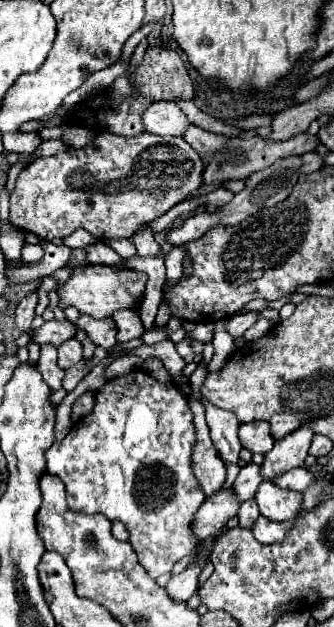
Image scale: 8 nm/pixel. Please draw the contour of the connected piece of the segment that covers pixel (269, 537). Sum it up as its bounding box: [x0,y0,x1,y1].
[251,516,293,544]

